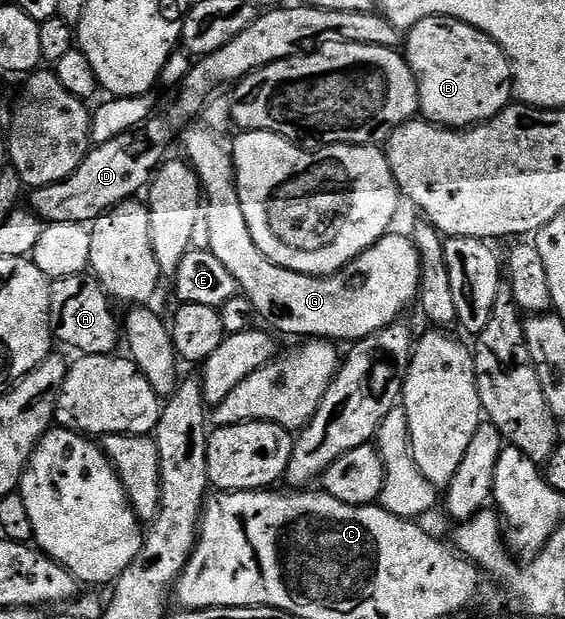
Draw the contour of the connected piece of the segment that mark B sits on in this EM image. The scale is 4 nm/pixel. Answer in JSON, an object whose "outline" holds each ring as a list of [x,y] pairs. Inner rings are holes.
{"outline":[[[451,17],[420,19],[404,37],[404,56],[418,84],[418,108],[431,125],[465,129],[491,121],[511,104],[514,79],[504,51],[484,31]]]}

